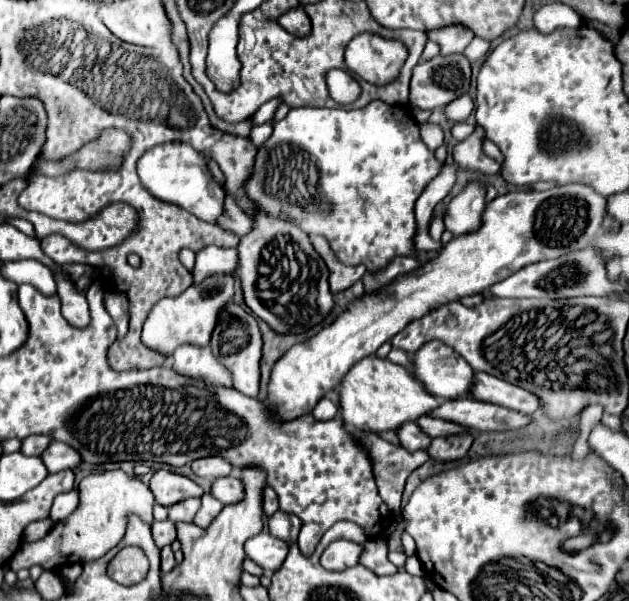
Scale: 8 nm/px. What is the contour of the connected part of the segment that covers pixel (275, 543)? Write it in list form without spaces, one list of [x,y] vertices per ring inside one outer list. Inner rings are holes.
[[[260,532],[246,540],[244,550],[246,550],[246,556],[252,558],[258,566],[262,566],[264,570],[276,572],[288,554],[288,544],[270,536],[268,532]]]

